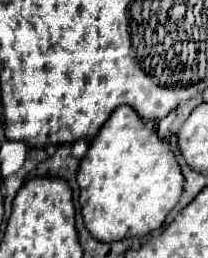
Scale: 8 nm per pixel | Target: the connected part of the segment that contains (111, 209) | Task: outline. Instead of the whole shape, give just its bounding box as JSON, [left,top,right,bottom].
[78,106,184,240]

